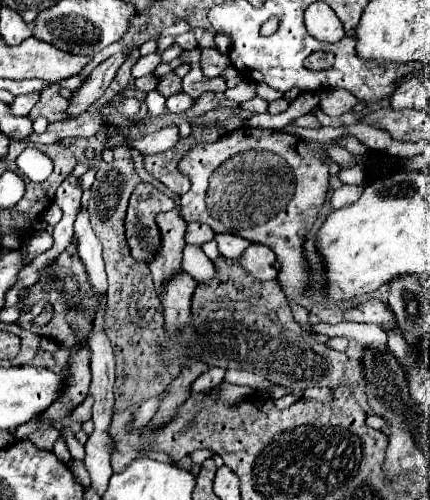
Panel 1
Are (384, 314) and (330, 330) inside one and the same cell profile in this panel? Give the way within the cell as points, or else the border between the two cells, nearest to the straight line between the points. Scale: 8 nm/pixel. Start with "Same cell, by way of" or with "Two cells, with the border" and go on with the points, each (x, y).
Two cells, with the border (347, 321), (356, 323), (373, 323), (378, 325), (379, 327), (385, 328), (388, 331)

